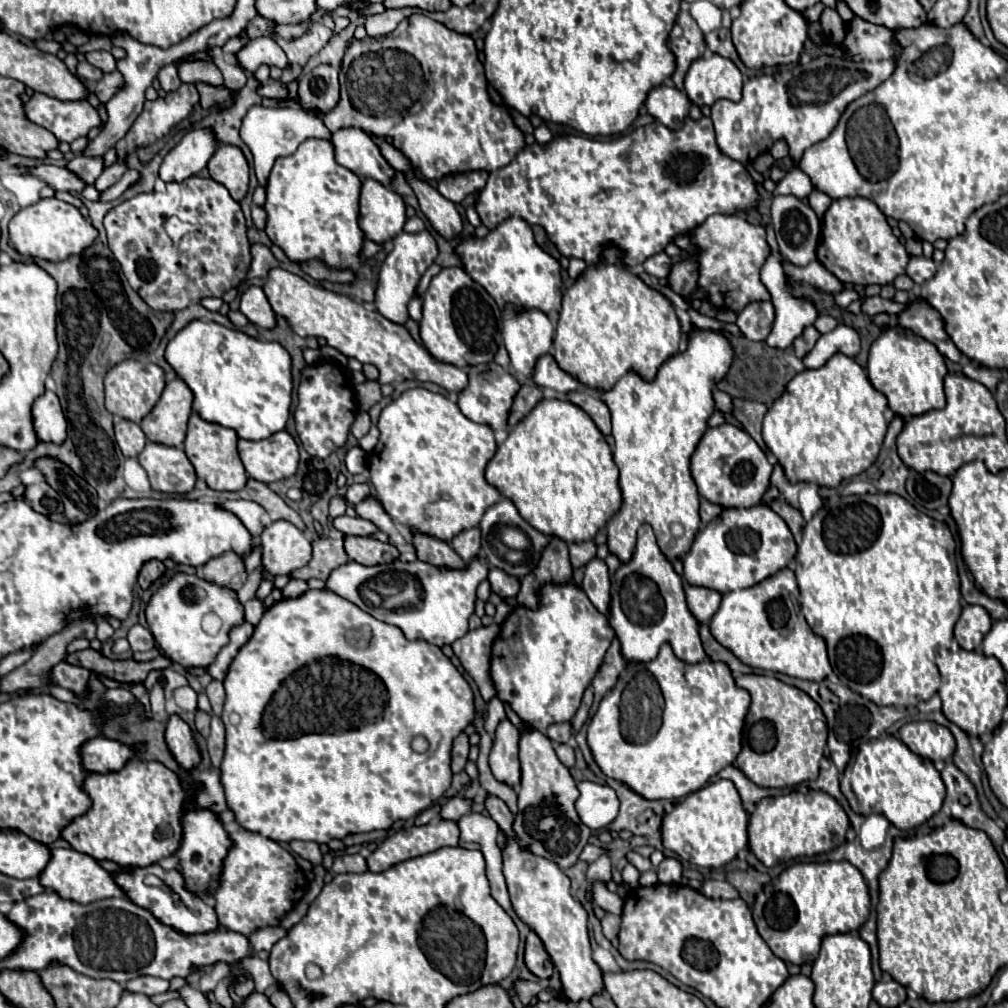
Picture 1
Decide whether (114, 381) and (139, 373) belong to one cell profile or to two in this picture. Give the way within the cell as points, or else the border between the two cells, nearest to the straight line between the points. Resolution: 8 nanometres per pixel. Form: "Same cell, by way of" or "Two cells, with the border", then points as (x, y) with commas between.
Same cell, by way of (124, 369)

